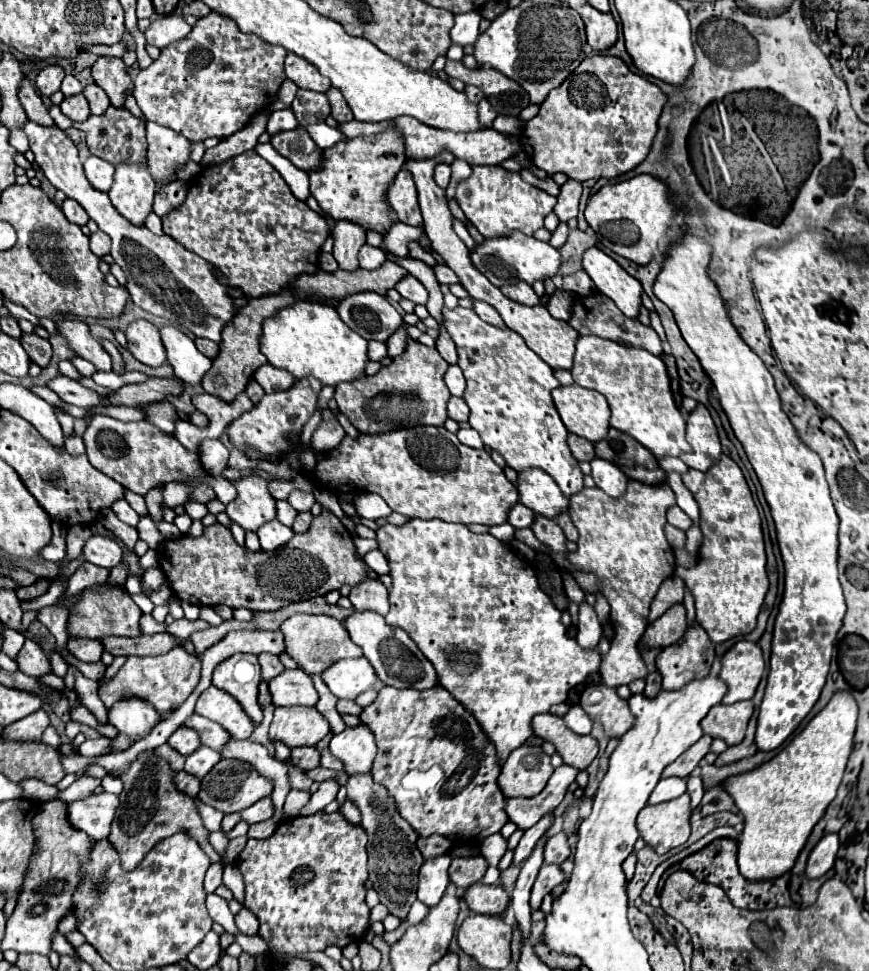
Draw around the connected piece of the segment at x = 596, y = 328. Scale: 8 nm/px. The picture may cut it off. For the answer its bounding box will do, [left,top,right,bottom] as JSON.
[569,294,663,356]

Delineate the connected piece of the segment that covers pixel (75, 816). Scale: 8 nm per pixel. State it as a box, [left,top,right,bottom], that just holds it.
[69,794,117,840]

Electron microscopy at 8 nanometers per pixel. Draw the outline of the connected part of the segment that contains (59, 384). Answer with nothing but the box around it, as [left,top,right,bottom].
[47,376,101,408]

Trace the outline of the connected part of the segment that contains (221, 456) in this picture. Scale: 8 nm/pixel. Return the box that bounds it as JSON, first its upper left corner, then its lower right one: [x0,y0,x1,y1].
[199,440,229,476]

